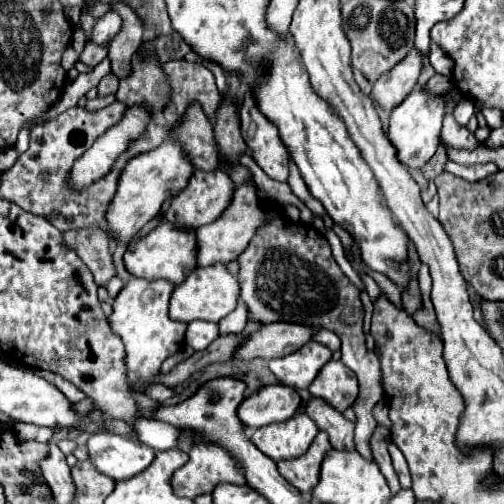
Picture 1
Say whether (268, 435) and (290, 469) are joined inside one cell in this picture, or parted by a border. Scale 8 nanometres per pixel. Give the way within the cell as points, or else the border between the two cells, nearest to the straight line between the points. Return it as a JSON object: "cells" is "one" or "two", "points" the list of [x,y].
{"cells":"two","points":[[277,463],[281,460],[298,458],[305,454],[305,452],[308,452],[313,440],[320,431]]}

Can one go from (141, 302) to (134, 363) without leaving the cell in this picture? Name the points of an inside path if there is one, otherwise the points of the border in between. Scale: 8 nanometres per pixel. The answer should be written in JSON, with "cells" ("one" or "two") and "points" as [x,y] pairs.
{"cells":"one","points":[[141,333]]}

